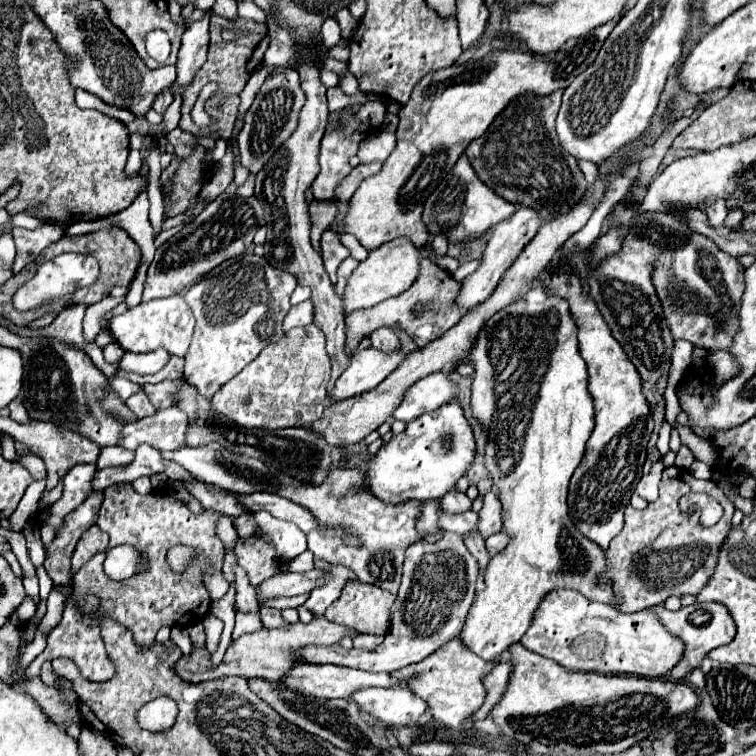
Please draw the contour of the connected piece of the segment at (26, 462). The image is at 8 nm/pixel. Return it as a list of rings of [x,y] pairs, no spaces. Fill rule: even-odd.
[[[29,452],[29,454],[17,454],[17,460],[31,472],[31,476],[35,480],[39,480],[39,478],[45,476],[45,462],[37,454],[33,454],[33,452]]]

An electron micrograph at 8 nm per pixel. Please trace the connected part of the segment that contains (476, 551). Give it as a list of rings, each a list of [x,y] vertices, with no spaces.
[[[469,534],[469,536],[465,536],[463,540],[465,540],[465,546],[471,550],[471,554],[477,558],[477,562],[479,562],[479,570],[485,572],[485,568],[489,566],[491,556],[487,554],[485,540],[481,538],[481,534]]]

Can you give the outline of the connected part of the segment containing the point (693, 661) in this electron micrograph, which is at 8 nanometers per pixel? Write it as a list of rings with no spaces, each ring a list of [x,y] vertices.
[[[695,602],[693,606],[679,608],[677,612],[667,612],[667,608],[663,604],[657,604],[657,606],[649,608],[649,610],[657,614],[657,618],[669,630],[669,634],[681,638],[683,644],[685,644],[685,650],[683,650],[683,656],[681,656],[679,664],[669,672],[669,676],[673,680],[681,680],[689,670],[701,666],[701,660],[709,650],[731,642],[733,636],[735,636],[735,622],[731,620],[727,608],[723,604],[719,604],[719,602]]]

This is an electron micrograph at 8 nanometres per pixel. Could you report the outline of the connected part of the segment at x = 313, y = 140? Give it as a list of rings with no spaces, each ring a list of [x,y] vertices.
[[[297,66],[301,74],[301,88],[307,96],[307,102],[299,114],[299,126],[279,148],[279,152],[269,160],[267,166],[263,166],[263,172],[255,176],[255,196],[259,198],[263,210],[265,210],[265,222],[267,222],[267,240],[265,240],[265,258],[271,266],[289,270],[299,284],[309,286],[313,290],[311,298],[315,302],[315,322],[323,328],[327,336],[327,350],[331,356],[331,382],[329,392],[335,386],[335,380],[341,376],[341,372],[349,364],[349,354],[345,352],[345,314],[343,314],[343,302],[335,296],[333,284],[329,276],[325,274],[323,260],[319,252],[311,244],[311,220],[309,220],[309,208],[305,202],[305,190],[311,186],[315,176],[319,174],[317,154],[319,154],[319,142],[325,132],[325,124],[329,118],[327,110],[327,98],[325,98],[325,86],[319,80],[319,68],[317,66]]]

